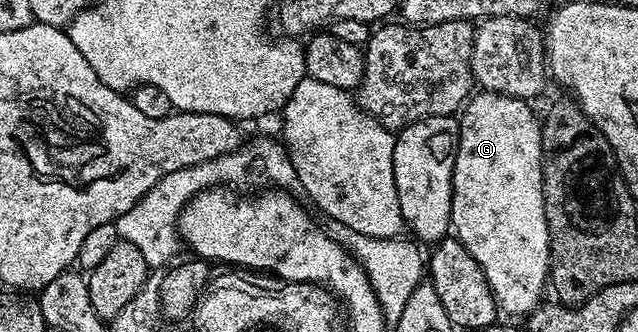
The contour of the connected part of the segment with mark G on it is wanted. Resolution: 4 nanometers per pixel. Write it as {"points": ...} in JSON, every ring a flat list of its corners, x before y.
{"points":[[482,91,461,108,458,119,450,226,464,249,480,265,503,316,529,316,543,302,542,290,547,290,550,278,550,234,542,196,542,125,530,107,533,106,525,99]]}

